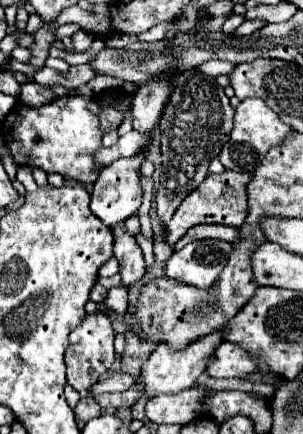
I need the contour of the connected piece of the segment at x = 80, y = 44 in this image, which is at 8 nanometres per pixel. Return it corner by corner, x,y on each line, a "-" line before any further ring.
79,30
75,36
73,36
73,45
75,52
84,52
90,48
93,43
93,36
91,34
87,34
87,32
83,32
83,30

